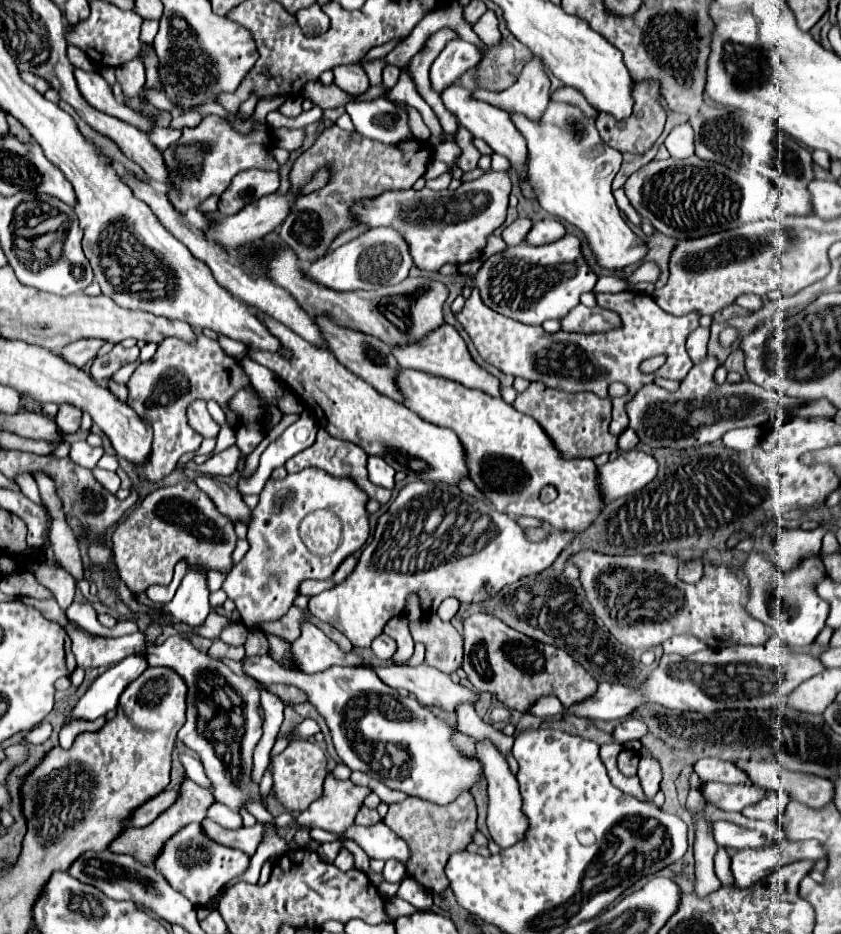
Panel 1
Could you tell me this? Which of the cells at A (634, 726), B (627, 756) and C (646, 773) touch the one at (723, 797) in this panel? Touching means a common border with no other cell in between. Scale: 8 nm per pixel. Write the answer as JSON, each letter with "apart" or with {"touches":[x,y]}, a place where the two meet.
{"A":"apart","B":"apart","C":"apart"}

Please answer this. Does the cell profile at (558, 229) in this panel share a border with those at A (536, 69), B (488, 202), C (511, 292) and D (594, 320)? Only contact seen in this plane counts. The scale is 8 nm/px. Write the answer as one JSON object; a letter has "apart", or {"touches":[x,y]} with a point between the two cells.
{"A":"apart","B":"apart","C":{"touches":[545,243]},"D":"apart"}

